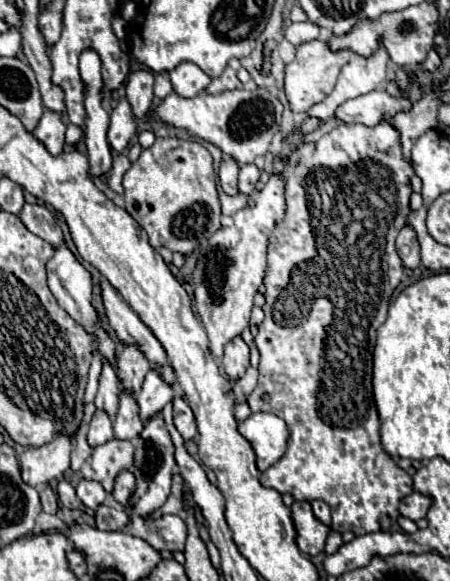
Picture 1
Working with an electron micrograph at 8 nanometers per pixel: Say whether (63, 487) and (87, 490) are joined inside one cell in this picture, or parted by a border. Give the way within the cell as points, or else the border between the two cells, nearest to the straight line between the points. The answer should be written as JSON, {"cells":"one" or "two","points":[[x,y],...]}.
{"cells":"two","points":[[75,483],[74,488],[76,489],[76,494],[80,504]]}

